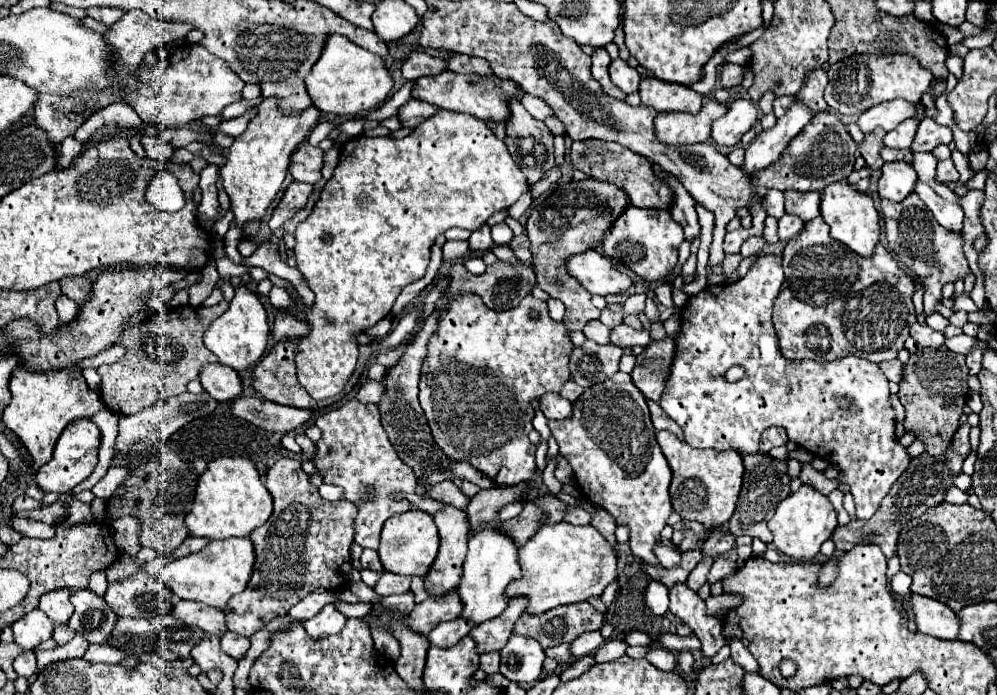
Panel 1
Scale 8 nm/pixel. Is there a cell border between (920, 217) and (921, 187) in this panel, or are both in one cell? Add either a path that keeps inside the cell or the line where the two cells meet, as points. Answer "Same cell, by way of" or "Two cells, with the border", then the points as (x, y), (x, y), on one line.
Two cells, with the border (913, 193), (919, 196), (919, 199), (927, 206), (927, 209), (930, 210), (934, 218), (942, 226), (945, 226), (948, 230), (961, 233)

